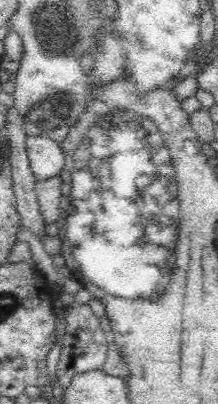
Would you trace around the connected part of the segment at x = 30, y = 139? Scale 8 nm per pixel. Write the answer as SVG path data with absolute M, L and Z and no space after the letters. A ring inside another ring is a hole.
M31 135L26 138L26 151L31 171L37 180L49 179L64 167L64 153L57 142Z

